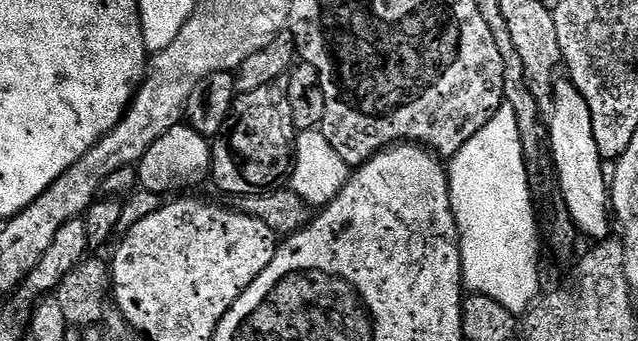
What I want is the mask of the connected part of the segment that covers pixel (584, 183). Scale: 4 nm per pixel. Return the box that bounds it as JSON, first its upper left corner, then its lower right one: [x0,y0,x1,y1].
[547,81,611,241]

